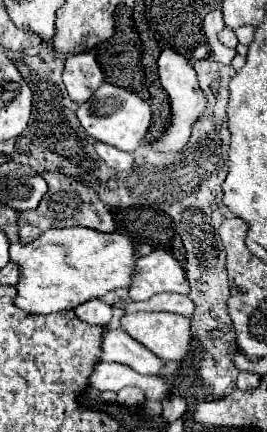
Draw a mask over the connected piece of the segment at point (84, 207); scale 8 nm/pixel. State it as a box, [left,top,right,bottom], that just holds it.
[18,172,116,244]

